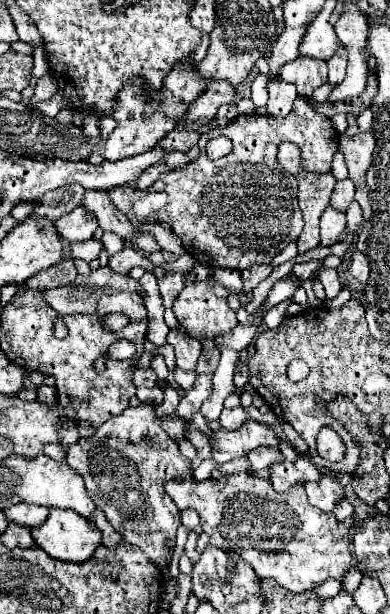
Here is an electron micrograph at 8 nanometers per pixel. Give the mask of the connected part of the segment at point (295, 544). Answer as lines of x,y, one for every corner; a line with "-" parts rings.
241,472
217,480
209,478
203,482
195,482
191,478
181,482
169,480
165,482
165,492
171,496
179,510
191,508
199,514
201,528
209,534
213,546
237,550
237,554
241,554
241,558
245,558
245,562
251,564
259,578
273,578
279,586
291,592
313,590
327,578
341,580
351,568
351,536
355,528
355,518
349,516
347,520
339,522
333,514
317,510
305,498
305,488
301,484
295,484
285,492
275,492
273,486
269,486
269,480

